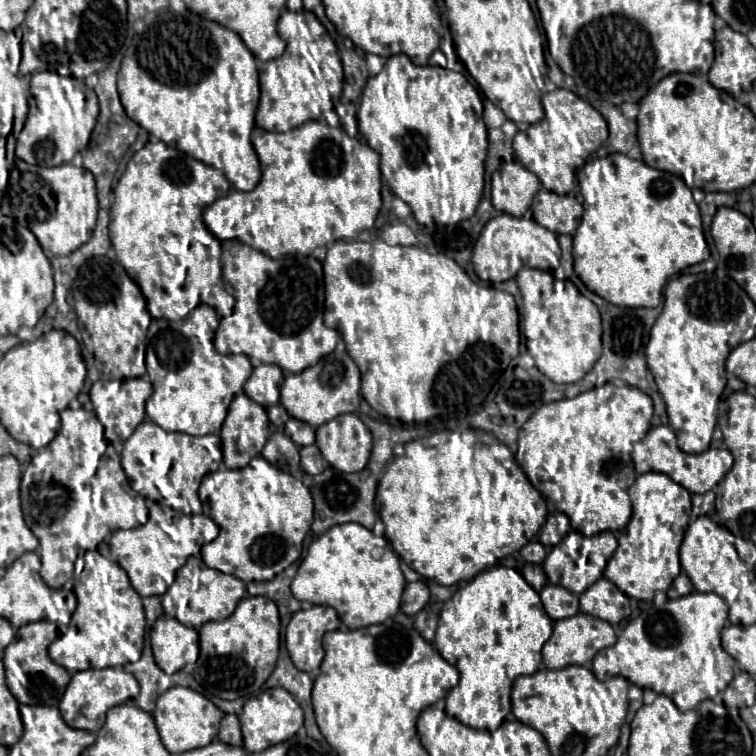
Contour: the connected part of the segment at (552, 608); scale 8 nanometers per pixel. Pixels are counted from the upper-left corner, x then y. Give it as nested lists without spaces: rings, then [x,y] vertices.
[[[547,584],[541,592],[541,602],[545,612],[549,614],[551,620],[561,620],[561,618],[569,618],[575,616],[579,612],[579,596],[571,594],[569,590],[565,590],[563,586],[555,586],[555,584]]]

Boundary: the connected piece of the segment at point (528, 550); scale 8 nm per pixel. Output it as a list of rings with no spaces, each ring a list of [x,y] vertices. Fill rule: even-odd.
[[[529,542],[521,548],[521,556],[527,560],[527,562],[533,562],[533,564],[541,564],[547,556],[547,548],[541,544],[541,542]]]

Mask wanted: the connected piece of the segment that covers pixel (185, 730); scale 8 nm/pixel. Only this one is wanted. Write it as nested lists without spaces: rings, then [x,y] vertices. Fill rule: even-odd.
[[[173,686],[169,690],[165,690],[159,698],[157,698],[157,708],[153,712],[161,742],[165,744],[165,748],[171,754],[181,754],[193,748],[201,748],[207,746],[219,732],[219,722],[223,718],[223,712],[211,702],[207,700],[203,694],[191,690],[191,688],[183,688],[183,686]]]

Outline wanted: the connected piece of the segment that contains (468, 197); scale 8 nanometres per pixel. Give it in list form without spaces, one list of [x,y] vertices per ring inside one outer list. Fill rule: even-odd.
[[[405,54],[391,56],[387,60],[387,64],[383,66],[383,70],[377,76],[369,78],[367,84],[365,84],[365,90],[363,90],[363,96],[361,96],[361,104],[359,104],[359,110],[357,110],[359,132],[367,140],[367,144],[379,154],[379,158],[381,158],[381,174],[385,178],[385,182],[389,184],[389,188],[393,190],[393,194],[409,204],[415,220],[420,225],[426,227],[435,226],[435,238],[439,238],[441,234],[447,238],[451,228],[459,225],[461,220],[471,218],[479,206],[483,194],[483,162],[485,162],[485,156],[487,156],[487,128],[483,124],[481,114],[483,114],[483,100],[481,100],[480,93],[475,90],[475,86],[471,82],[467,82],[467,78],[463,74],[457,74],[453,70],[439,68],[439,66],[415,66],[415,64],[411,66],[411,60]]]

